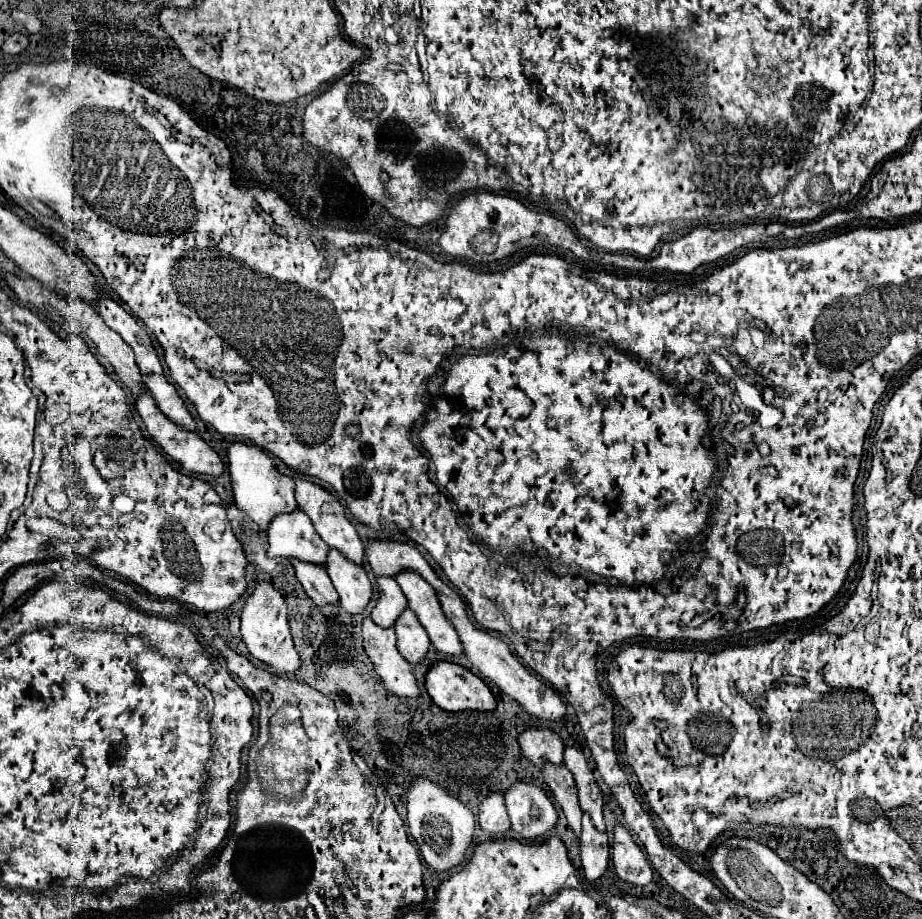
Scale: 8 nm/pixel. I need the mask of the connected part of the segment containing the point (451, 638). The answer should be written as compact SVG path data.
M402 570L394 578L408 598L408 606L416 612L420 624L426 628L432 646L444 654L462 654L460 638L452 624L444 618L436 592L414 570Z

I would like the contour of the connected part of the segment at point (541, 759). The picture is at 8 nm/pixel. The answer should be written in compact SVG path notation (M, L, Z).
M548 728L524 730L524 734L518 736L518 744L522 748L522 754L538 766L542 766L544 762L554 762L554 764L562 762L564 742L556 732Z

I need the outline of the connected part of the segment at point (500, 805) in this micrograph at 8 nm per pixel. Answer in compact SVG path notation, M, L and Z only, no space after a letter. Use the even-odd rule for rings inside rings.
M500 790L490 792L478 808L478 822L480 828L490 834L502 834L510 828L508 814L504 810L504 794Z

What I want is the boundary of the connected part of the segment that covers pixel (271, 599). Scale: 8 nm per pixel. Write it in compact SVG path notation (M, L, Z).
M258 582L254 586L254 592L246 598L244 610L240 614L240 632L248 652L256 660L268 664L276 674L292 674L300 666L300 658L292 644L292 634L288 628L284 596L270 582Z

